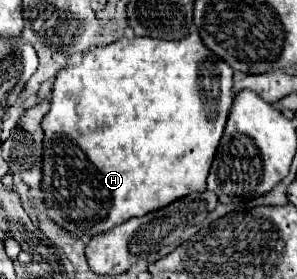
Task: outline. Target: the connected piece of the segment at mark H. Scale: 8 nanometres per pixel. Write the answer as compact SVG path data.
M191 32L187 38L181 40L157 40L157 38L119 38L113 44L93 48L83 54L83 60L79 64L65 66L53 84L53 96L51 96L51 110L45 114L41 128L45 132L43 140L43 200L47 204L47 216L55 220L61 228L73 232L73 234L87 234L95 236L101 232L111 230L113 226L133 218L143 216L151 210L159 210L173 200L179 200L191 192L205 190L205 180L213 162L213 156L217 152L221 134L225 130L225 122L229 118L229 112L233 108L233 70L223 62L215 52L211 52L197 32Z

